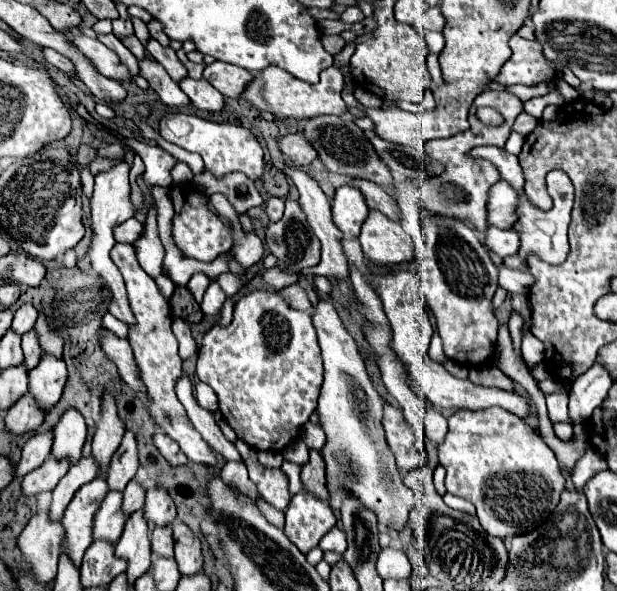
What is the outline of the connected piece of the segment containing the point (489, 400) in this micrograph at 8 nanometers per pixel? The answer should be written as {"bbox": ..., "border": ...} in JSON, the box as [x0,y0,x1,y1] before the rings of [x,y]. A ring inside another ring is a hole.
{"bbox":[342,239,528,417],"border":[[[342,239],[342,251],[344,251],[348,265],[356,267],[364,275],[364,279],[374,287],[376,295],[380,297],[384,313],[386,313],[388,323],[390,323],[390,331],[392,331],[390,349],[394,351],[398,361],[404,365],[404,371],[406,371],[410,385],[416,393],[426,395],[428,401],[438,409],[486,409],[486,407],[498,405],[498,407],[502,407],[502,409],[506,409],[506,411],[510,411],[518,417],[528,415],[528,401],[524,397],[520,397],[518,393],[502,391],[502,389],[496,389],[496,387],[472,385],[468,379],[456,379],[440,363],[430,359],[428,345],[430,345],[430,337],[432,337],[434,329],[432,329],[430,319],[428,319],[426,303],[420,297],[418,268],[414,273],[412,271],[392,271],[392,273],[376,275],[366,265],[366,261],[362,257],[360,243],[356,239]]]}

